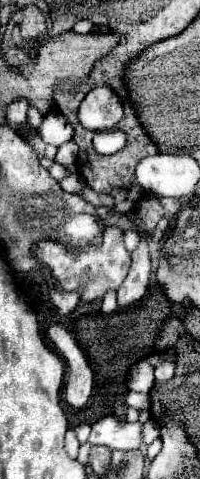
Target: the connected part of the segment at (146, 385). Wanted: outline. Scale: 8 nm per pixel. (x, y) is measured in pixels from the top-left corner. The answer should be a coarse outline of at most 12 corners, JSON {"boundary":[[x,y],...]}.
{"boundary":[[144,360],[132,366],[128,388],[150,392],[154,368]]}

